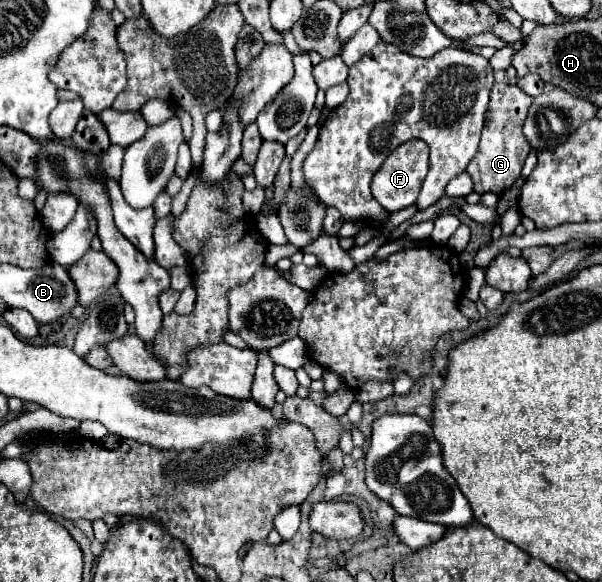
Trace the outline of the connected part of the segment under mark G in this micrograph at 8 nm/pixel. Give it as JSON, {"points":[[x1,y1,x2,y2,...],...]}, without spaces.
{"points":[[493,84,479,152,467,164,467,170,465,170,471,176,477,194,493,192,499,196,501,192,511,188,511,184,521,176,523,162,531,150,527,138,523,138,523,122,527,118,527,110,531,108,531,102,533,102,533,98,529,94,523,94,523,90,519,90,519,86]]}

